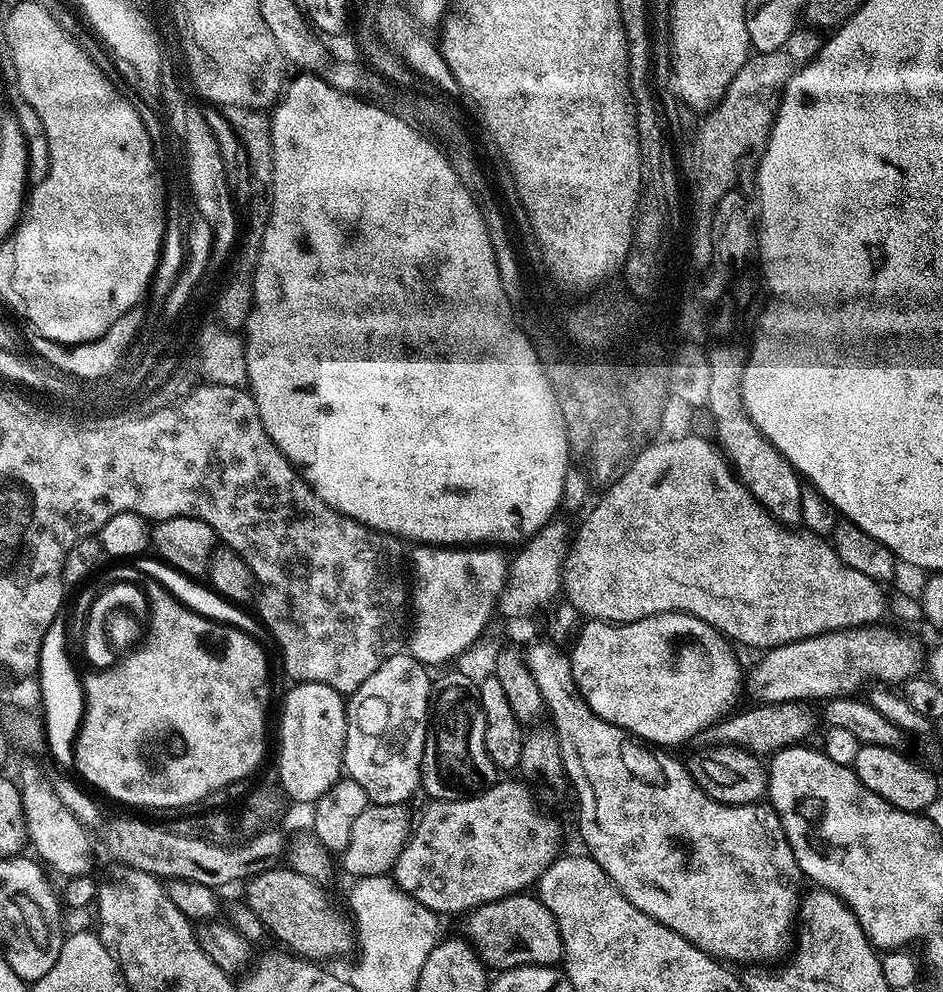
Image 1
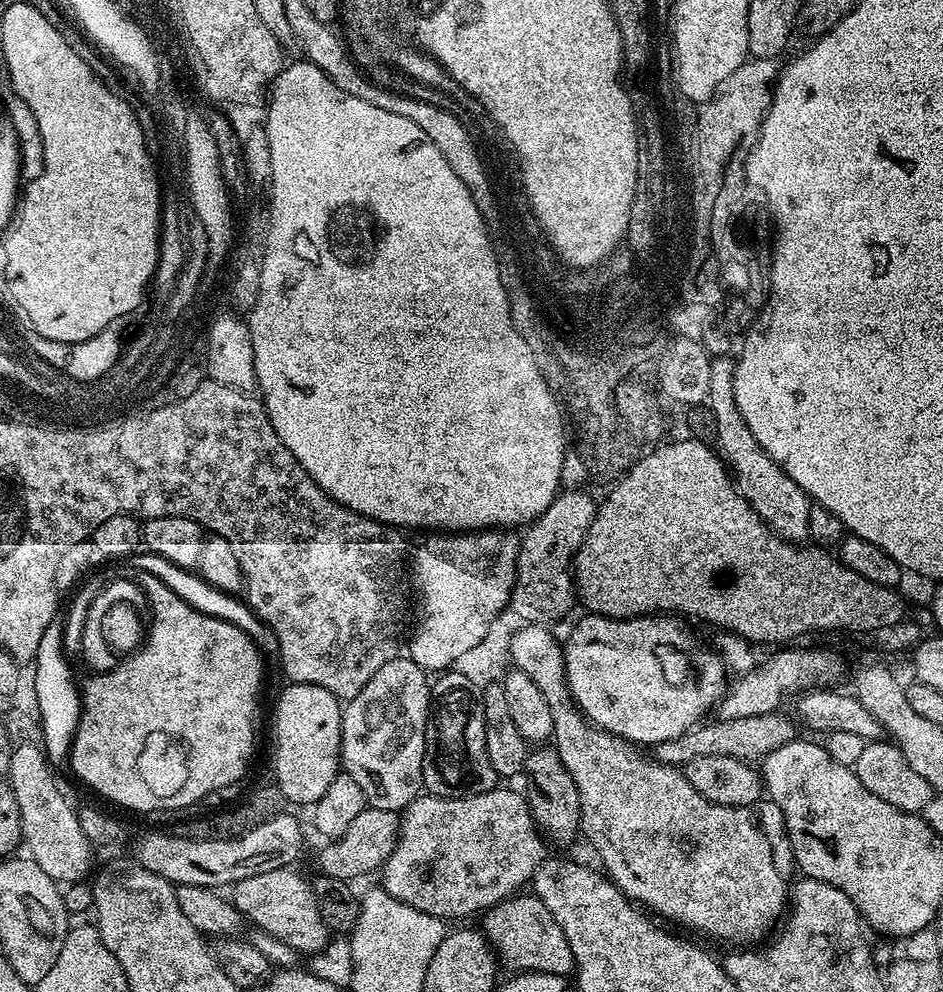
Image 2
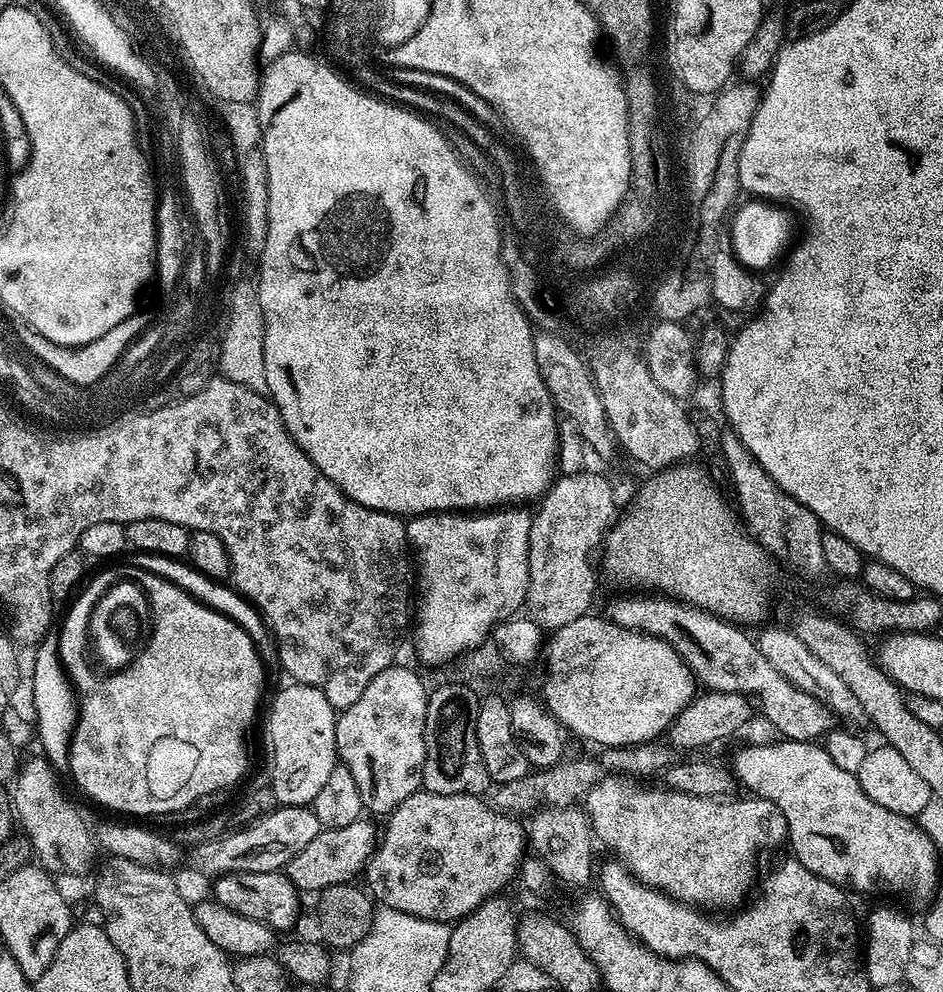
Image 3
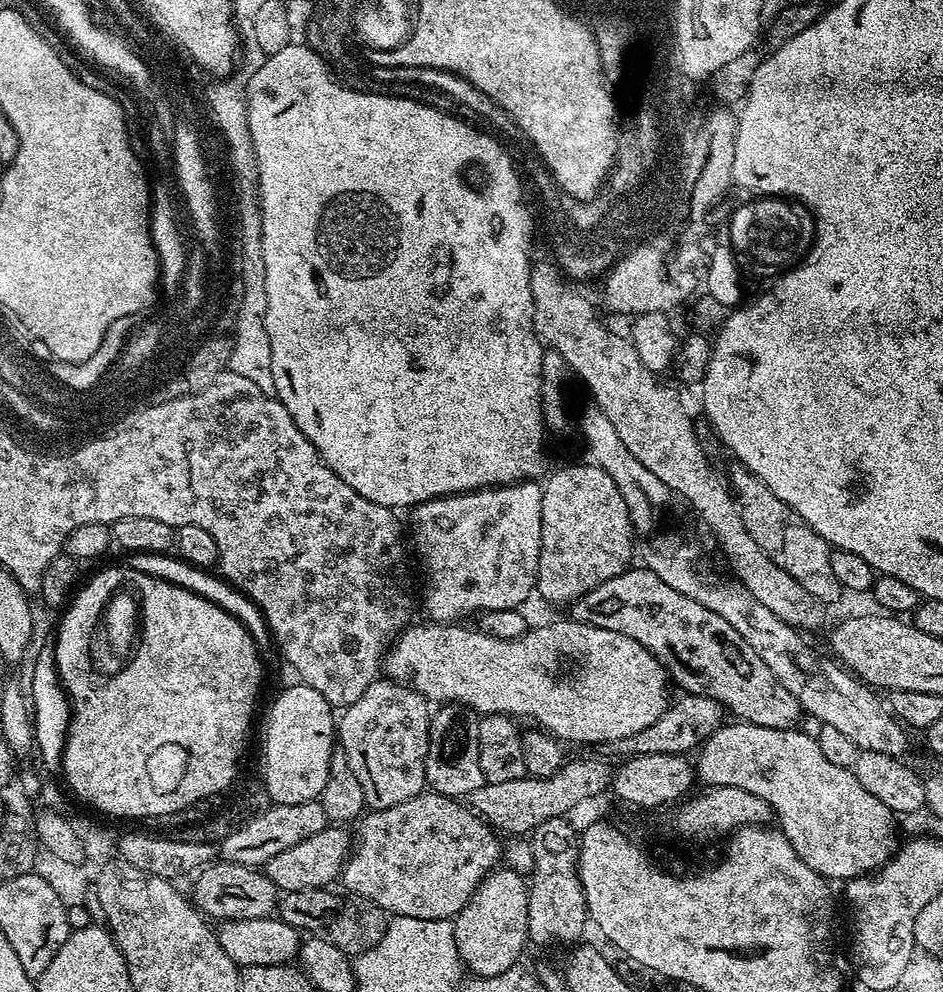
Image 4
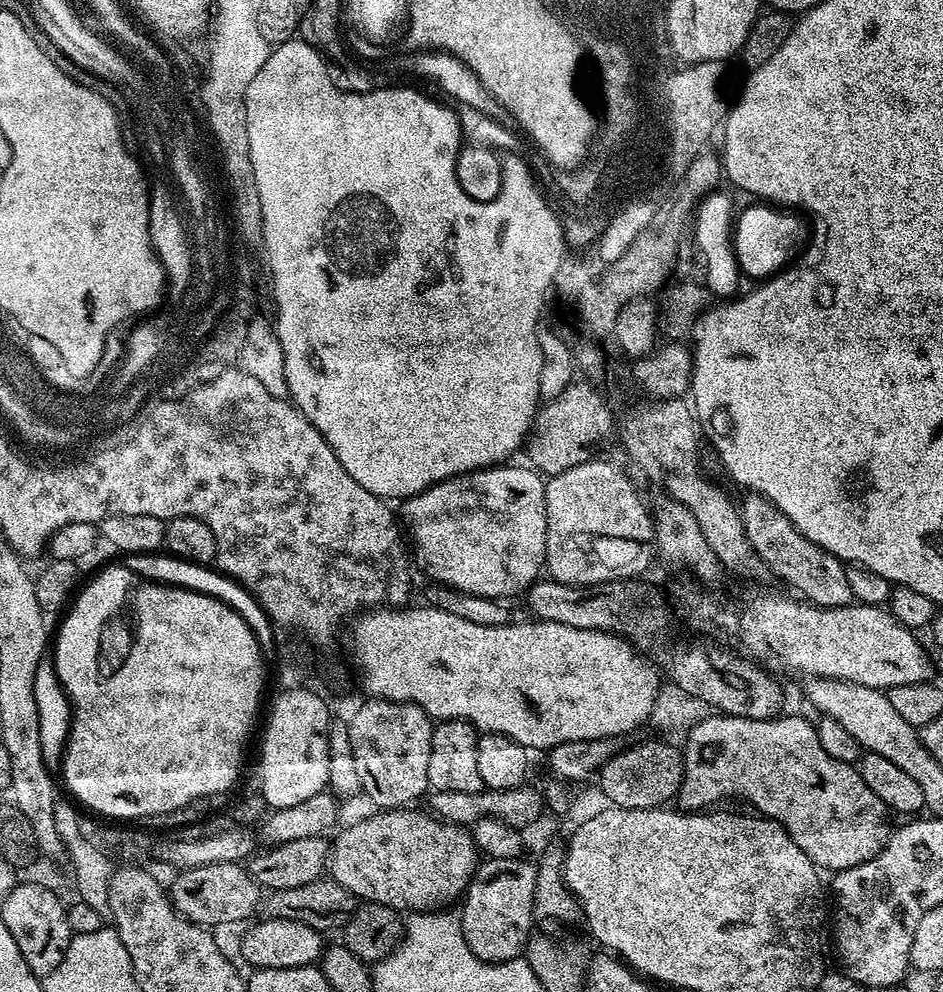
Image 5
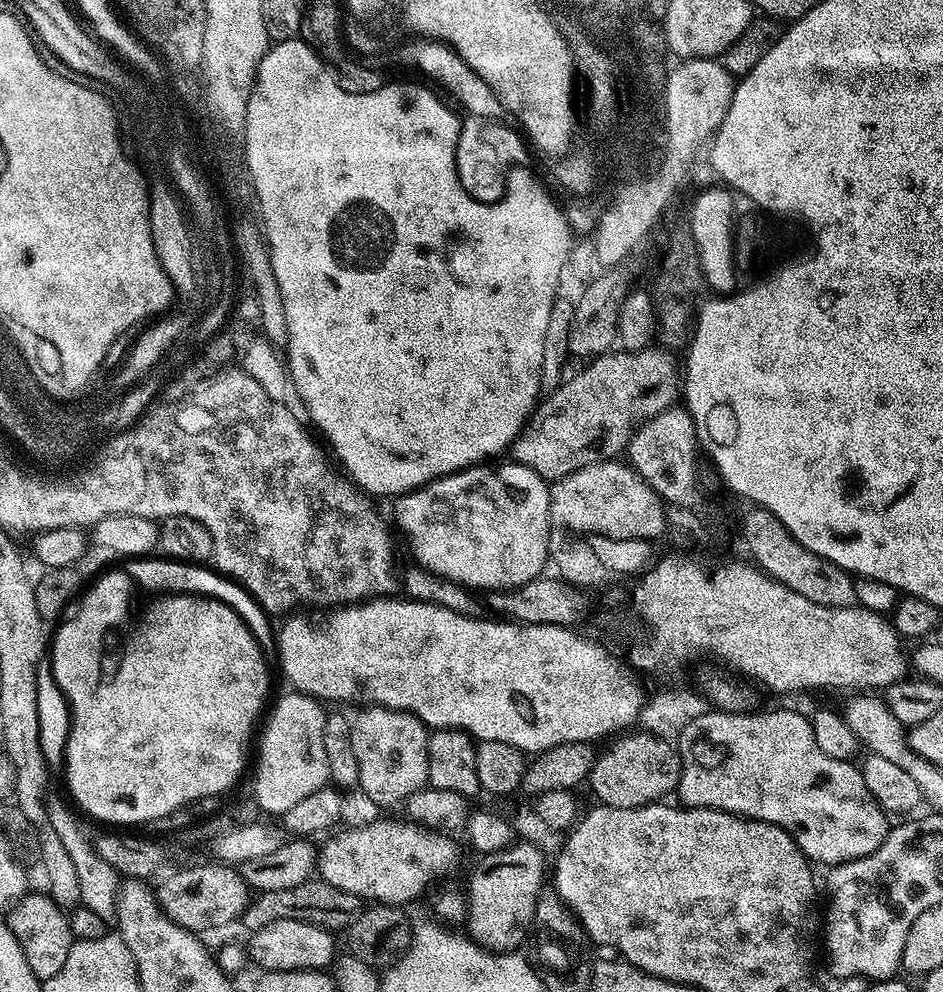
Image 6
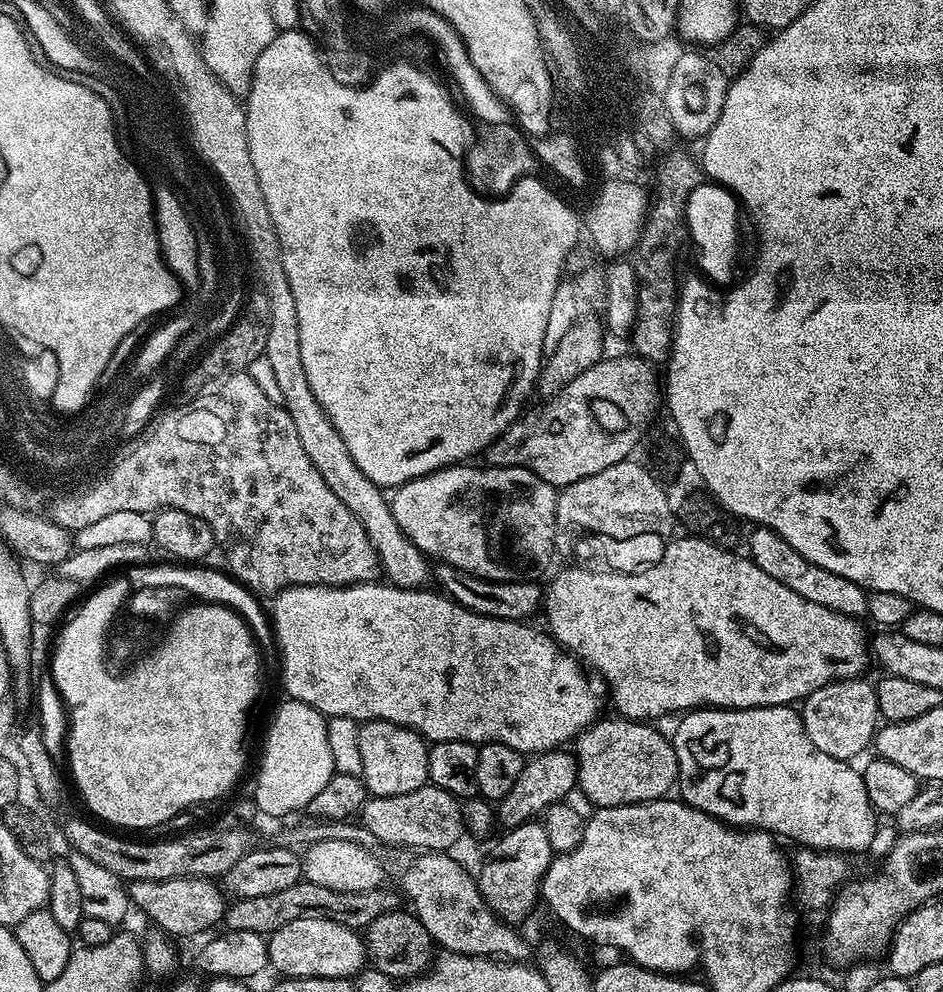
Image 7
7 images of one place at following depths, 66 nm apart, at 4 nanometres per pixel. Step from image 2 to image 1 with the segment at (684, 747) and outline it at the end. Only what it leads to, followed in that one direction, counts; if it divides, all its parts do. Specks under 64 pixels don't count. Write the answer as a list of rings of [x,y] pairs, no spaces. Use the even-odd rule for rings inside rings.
[[[791,700],[781,704],[760,704],[748,708],[745,712],[736,710],[727,718],[711,724],[706,730],[699,732],[694,738],[697,749],[710,748],[714,744],[734,744],[757,754],[775,754],[783,748],[791,748],[797,742],[804,742],[818,724],[818,712],[812,709],[811,703],[802,700]]]

